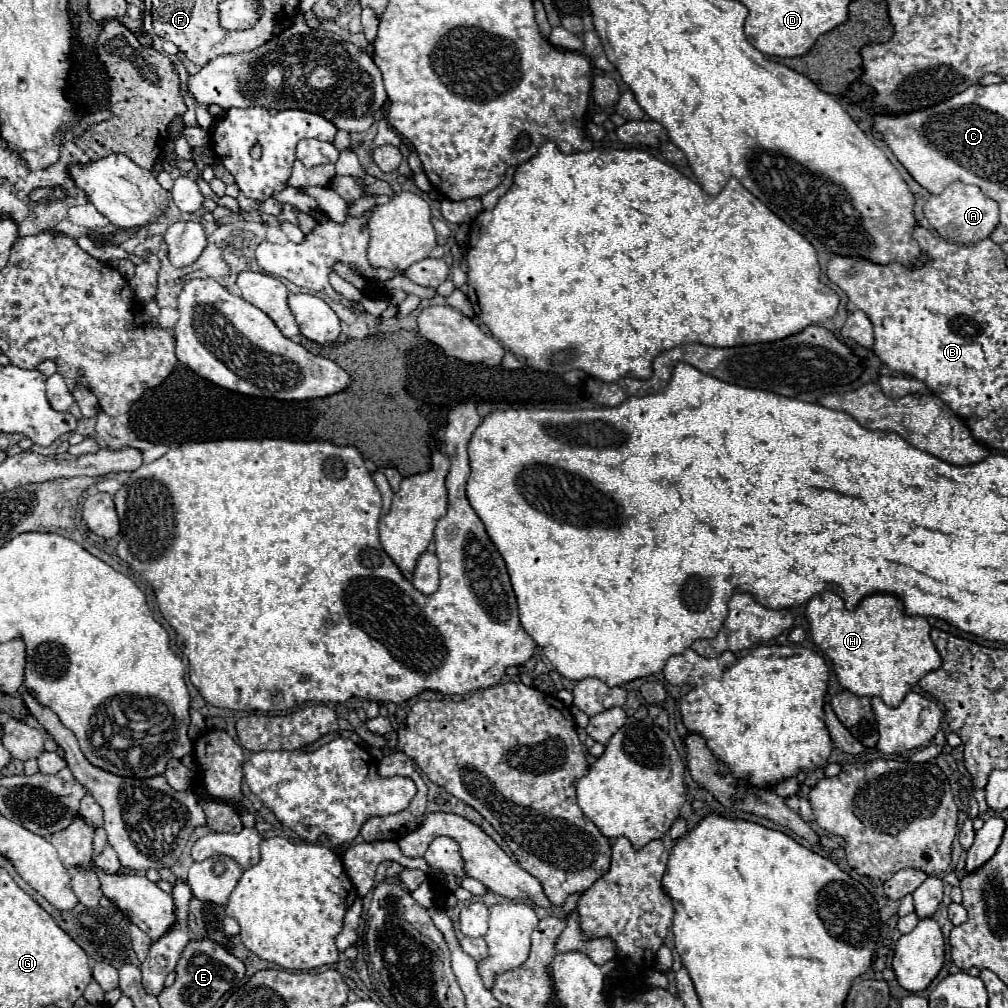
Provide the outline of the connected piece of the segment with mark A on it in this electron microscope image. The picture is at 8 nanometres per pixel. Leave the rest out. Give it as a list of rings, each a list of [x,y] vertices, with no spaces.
[[[951,183],[949,187],[945,187],[943,193],[939,195],[931,195],[927,199],[927,203],[923,205],[923,215],[927,217],[929,225],[945,239],[945,241],[953,241],[953,243],[977,243],[985,237],[991,235],[991,231],[997,227],[999,223],[999,211],[997,211],[997,203],[993,203],[991,199],[987,199],[979,187],[973,185],[965,185],[965,183]]]

